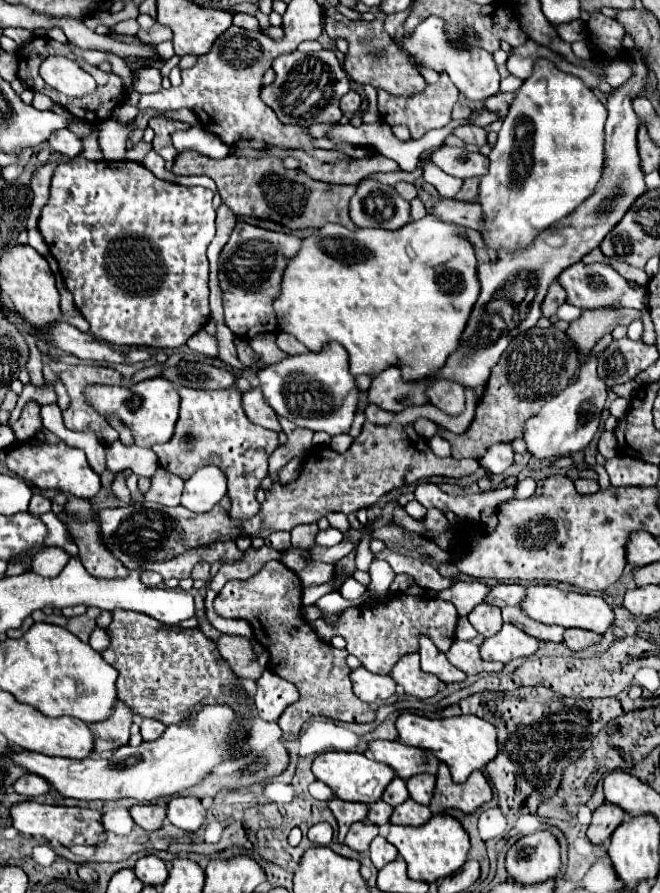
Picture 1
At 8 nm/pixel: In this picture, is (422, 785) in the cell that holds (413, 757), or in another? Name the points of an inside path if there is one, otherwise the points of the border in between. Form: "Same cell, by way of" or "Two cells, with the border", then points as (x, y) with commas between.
Two cells, with the border (406, 781), (409, 780), (409, 778), (416, 776), (417, 774), (429, 773), (436, 775)

